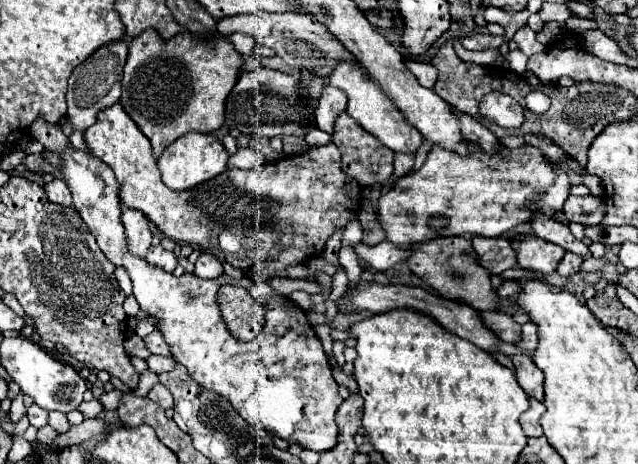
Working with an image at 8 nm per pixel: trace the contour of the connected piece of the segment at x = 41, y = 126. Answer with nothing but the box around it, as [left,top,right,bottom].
[28,117,71,153]

